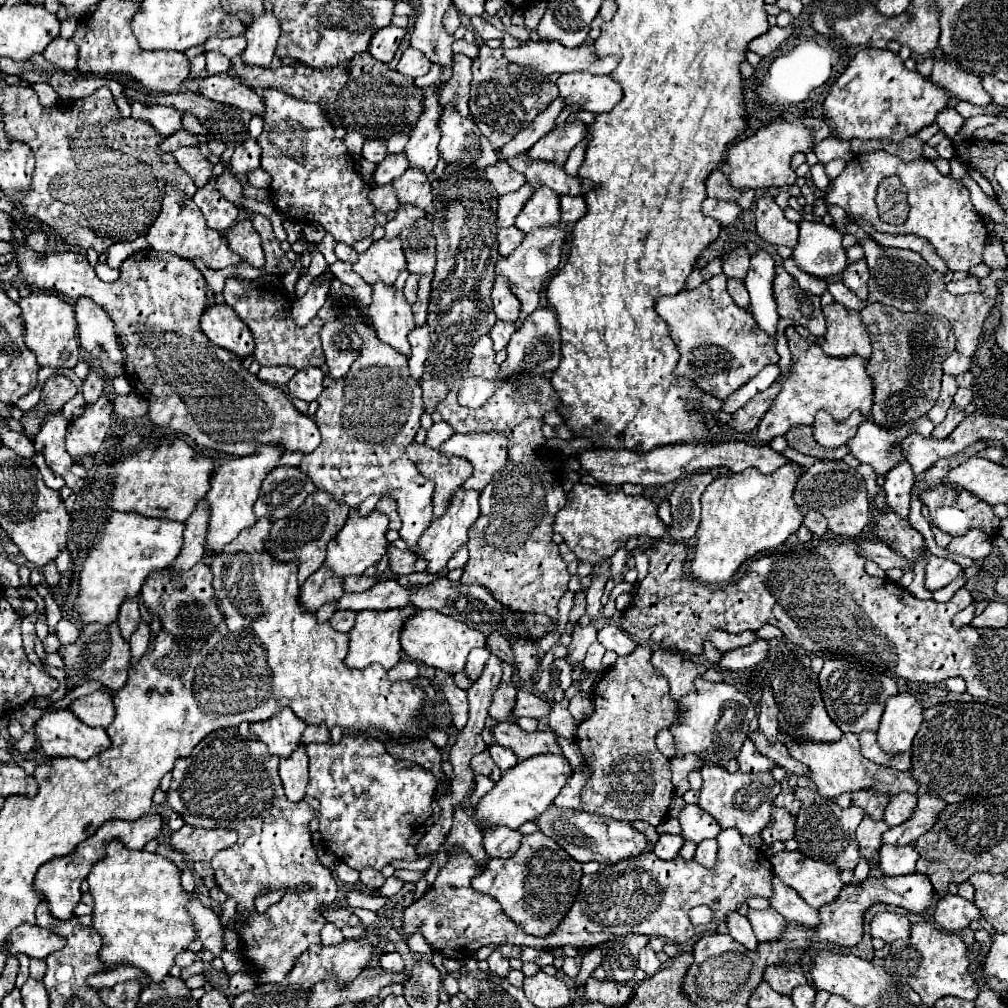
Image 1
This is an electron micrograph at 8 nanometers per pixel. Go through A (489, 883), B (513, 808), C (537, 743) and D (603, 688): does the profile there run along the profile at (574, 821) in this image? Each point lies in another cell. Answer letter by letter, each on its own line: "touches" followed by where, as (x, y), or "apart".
A: touches (560, 846)
B: touches (544, 811)
C: apart
D: touches (605, 816)

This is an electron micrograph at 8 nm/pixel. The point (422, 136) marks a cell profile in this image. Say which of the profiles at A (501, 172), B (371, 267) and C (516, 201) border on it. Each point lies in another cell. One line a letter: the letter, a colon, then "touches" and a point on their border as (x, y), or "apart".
A: apart
B: apart
C: apart

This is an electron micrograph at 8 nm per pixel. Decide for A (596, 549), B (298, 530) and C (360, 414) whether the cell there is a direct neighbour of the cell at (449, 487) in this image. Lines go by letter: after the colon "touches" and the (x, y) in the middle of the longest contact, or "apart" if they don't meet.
A: apart
B: apart
C: touches (432, 493)

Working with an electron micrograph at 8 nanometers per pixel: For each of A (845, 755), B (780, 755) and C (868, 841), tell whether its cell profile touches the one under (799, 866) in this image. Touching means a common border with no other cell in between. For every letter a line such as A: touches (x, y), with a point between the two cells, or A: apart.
A: apart
B: apart
C: apart

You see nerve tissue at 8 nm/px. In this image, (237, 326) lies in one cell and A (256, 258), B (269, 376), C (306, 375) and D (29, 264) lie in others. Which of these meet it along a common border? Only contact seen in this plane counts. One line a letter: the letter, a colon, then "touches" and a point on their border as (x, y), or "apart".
A: apart
B: apart
C: apart
D: touches (212, 341)

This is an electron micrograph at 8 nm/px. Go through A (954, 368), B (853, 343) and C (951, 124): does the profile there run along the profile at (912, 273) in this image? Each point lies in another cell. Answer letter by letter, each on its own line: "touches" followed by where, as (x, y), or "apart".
A: touches (962, 354)
B: touches (845, 306)
C: apart

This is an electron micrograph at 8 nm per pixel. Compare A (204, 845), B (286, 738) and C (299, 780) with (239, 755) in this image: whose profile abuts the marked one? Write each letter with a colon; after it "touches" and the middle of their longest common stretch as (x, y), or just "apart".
A: touches (215, 828)
B: touches (266, 747)
C: touches (282, 785)

